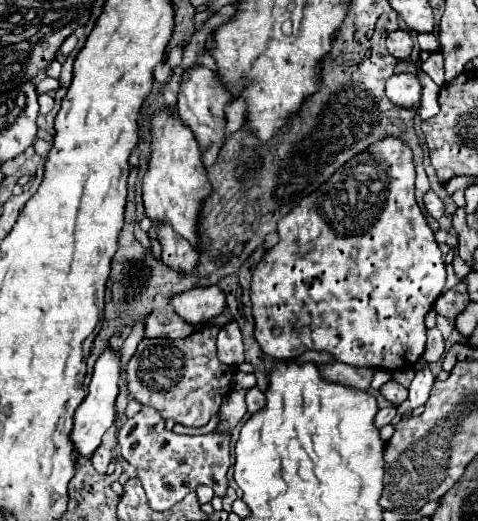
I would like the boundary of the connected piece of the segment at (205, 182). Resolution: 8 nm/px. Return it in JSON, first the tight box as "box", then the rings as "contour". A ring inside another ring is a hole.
{"box":[141,110,213,248],"contour":[[[169,110],[157,112],[153,118],[153,152],[149,158],[147,174],[141,182],[145,214],[153,222],[147,234],[155,238],[157,226],[171,224],[173,230],[177,230],[177,234],[181,234],[191,246],[197,248],[197,210],[201,210],[201,202],[213,190],[209,188],[209,178],[193,132],[183,122],[179,122],[177,116]]]}

